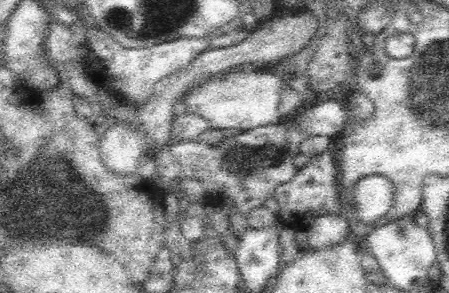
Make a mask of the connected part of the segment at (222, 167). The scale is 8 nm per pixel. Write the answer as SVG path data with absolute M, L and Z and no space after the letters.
M288 123L259 126L229 136L217 145L200 141L172 141L156 155L155 177L159 177L157 187L167 193L171 181L175 178L189 178L199 181L205 190L205 202L213 207L223 208L229 216L229 231L239 237L250 228L248 215L257 207L263 207L265 201L274 197L279 185L291 182L297 174L294 165L294 153L287 148L284 140Z

